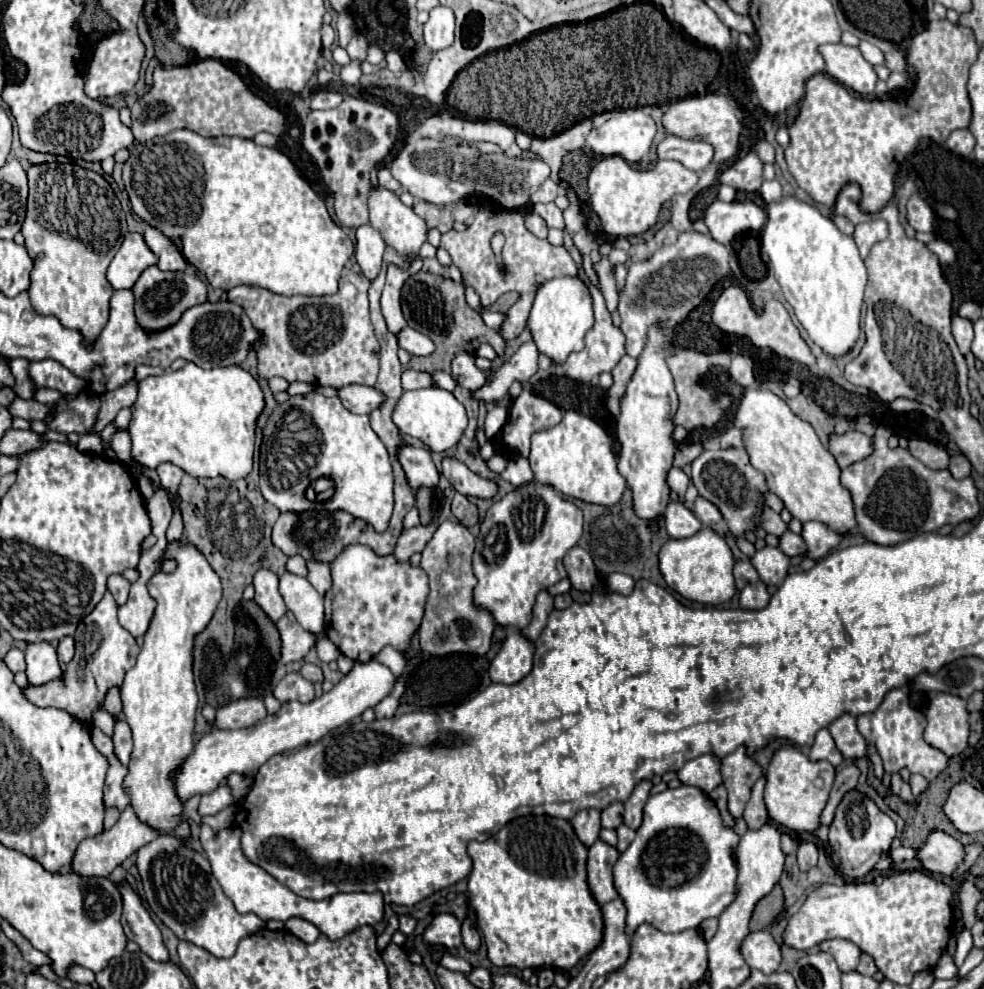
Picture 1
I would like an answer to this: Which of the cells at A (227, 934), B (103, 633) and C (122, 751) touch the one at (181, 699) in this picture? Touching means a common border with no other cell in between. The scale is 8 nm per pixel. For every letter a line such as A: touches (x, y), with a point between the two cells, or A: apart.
A: touches (174, 837)
B: touches (130, 668)
C: touches (132, 741)

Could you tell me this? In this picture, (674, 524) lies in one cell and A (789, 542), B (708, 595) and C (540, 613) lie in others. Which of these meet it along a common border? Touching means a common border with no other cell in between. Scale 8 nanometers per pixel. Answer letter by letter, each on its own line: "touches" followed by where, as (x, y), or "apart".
A: apart
B: touches (688, 536)
C: apart

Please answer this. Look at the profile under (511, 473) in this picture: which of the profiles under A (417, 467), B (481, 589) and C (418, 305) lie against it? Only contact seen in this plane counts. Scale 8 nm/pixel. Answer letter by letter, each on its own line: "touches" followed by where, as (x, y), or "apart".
A: apart
B: touches (525, 483)
C: apart

